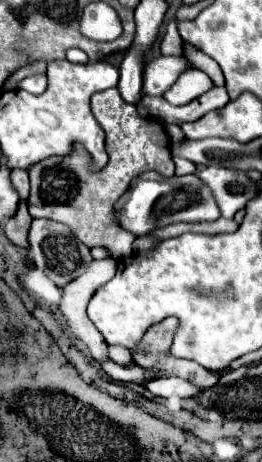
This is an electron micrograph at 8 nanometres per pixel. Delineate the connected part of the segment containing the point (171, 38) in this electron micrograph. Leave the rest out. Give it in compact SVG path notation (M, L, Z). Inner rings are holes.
M175 20L167 24L167 34L161 40L161 54L165 56L183 56L183 40L177 32Z

